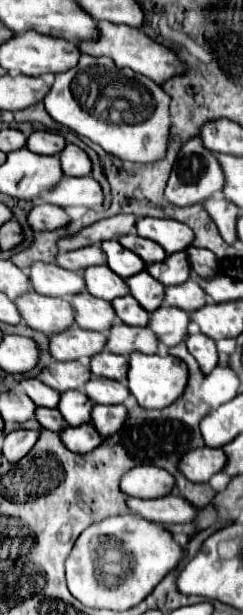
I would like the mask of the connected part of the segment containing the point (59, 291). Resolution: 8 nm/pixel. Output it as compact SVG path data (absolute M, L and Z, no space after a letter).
M34 263L30 267L30 281L36 293L50 297L72 297L84 291L84 277L62 269L56 263Z

